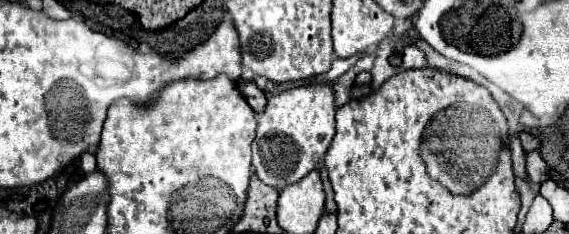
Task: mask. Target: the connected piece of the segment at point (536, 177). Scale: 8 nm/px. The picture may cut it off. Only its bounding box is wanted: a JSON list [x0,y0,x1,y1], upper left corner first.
[527,152,547,184]

